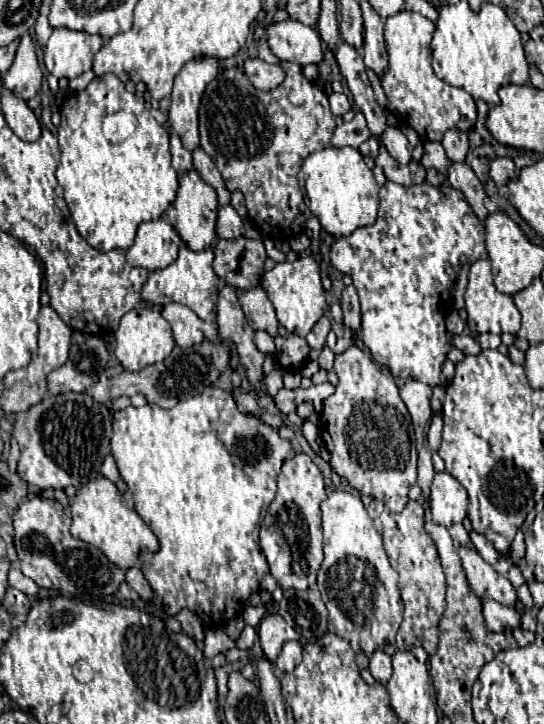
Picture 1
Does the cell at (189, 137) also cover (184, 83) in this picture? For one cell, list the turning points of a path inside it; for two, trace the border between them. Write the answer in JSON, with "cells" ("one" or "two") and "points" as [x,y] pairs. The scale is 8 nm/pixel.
{"cells":"one","points":[[188,108]]}

